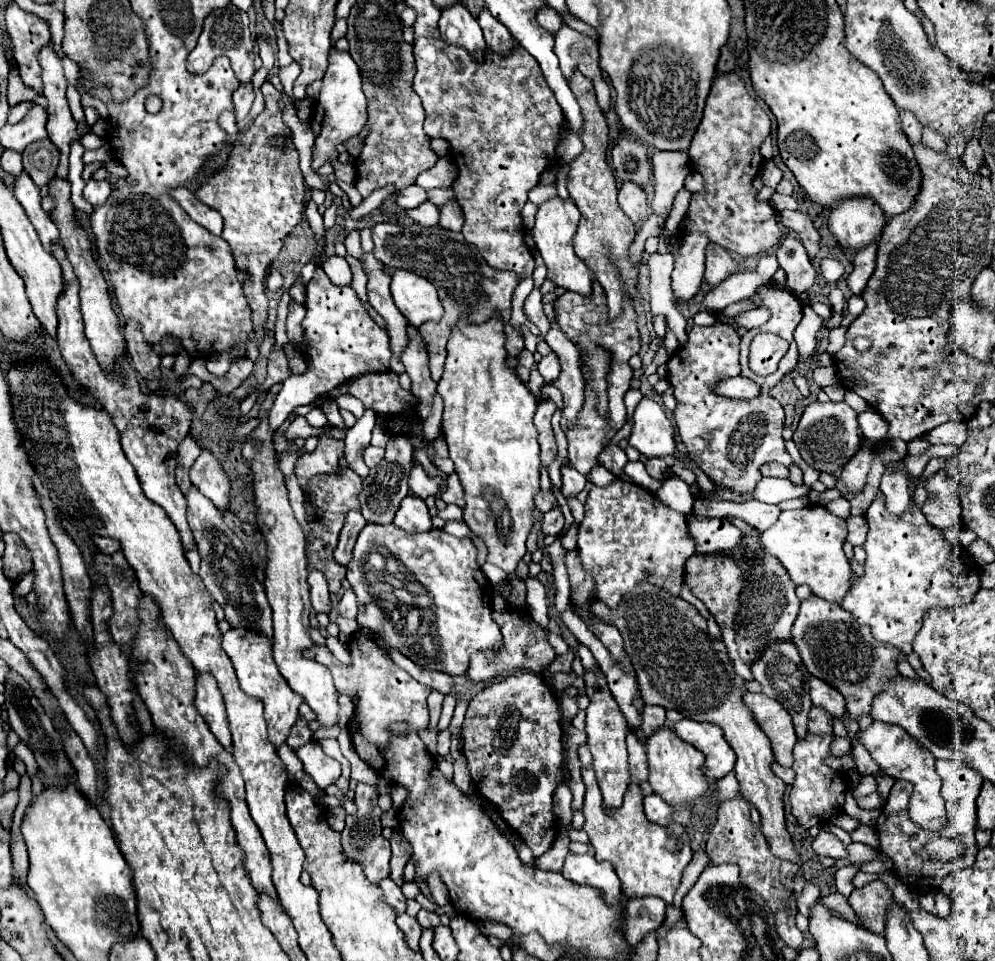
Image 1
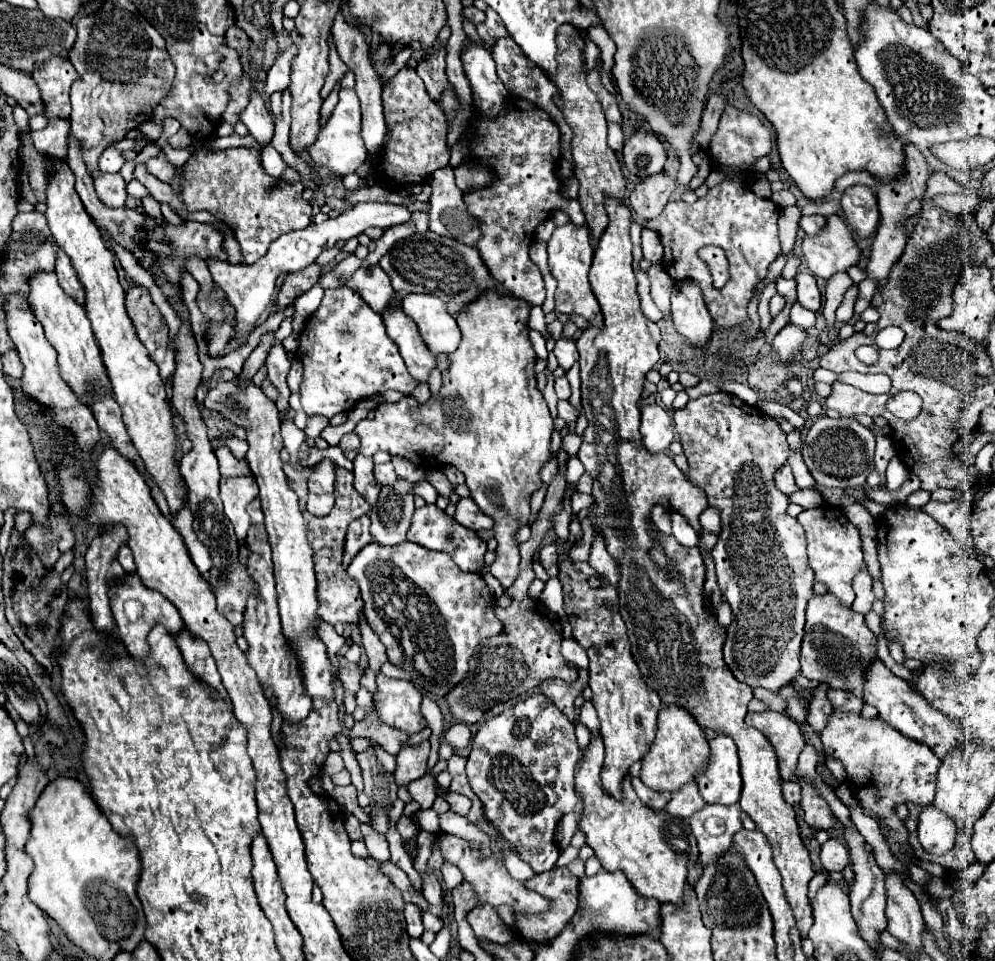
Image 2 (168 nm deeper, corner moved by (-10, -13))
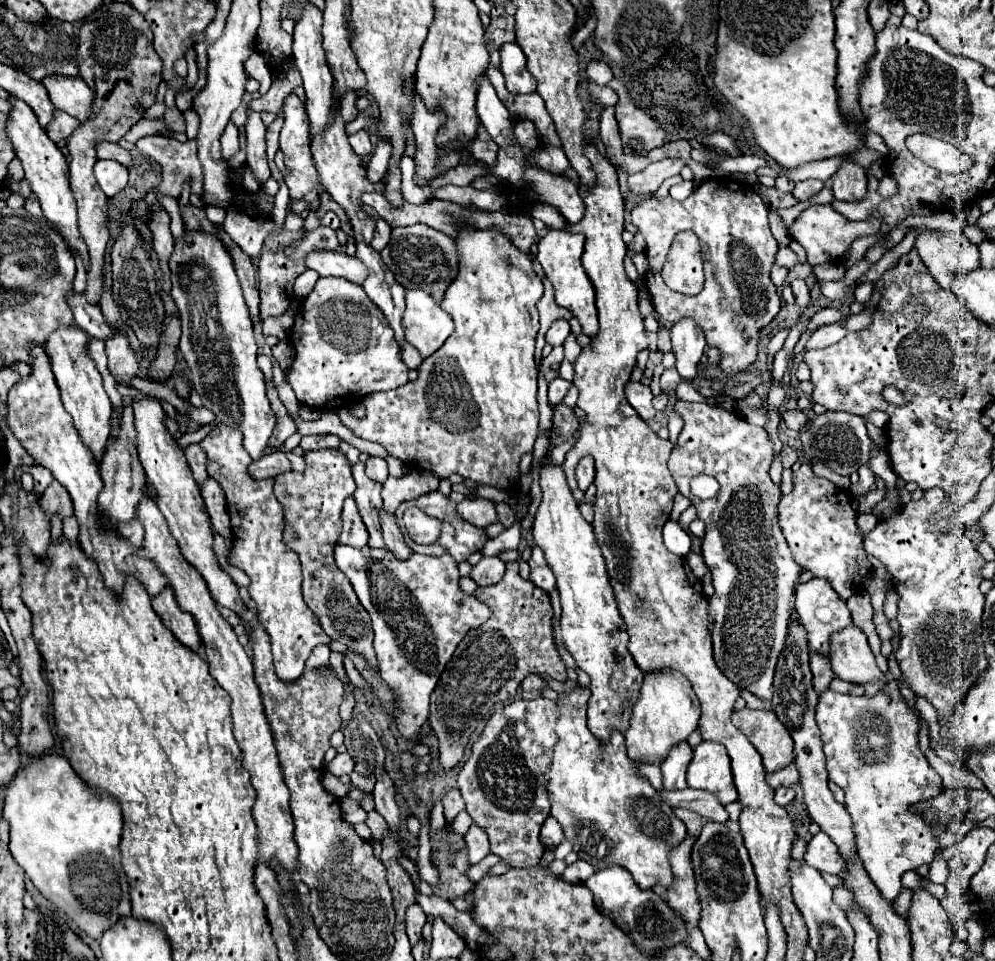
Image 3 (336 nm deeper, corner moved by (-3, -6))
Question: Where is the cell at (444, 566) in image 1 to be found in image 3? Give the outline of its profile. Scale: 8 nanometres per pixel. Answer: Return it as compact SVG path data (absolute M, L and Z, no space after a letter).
M336 546L334 558L338 568L348 576L348 580L354 586L354 592L358 594L358 600L366 608L366 612L372 618L372 630L376 634L374 638L374 650L378 656L378 668L382 674L382 680L394 690L398 710L398 730L414 738L420 730L420 726L428 718L428 704L430 694L436 688L436 682L450 662L456 646L462 642L462 638L476 626L484 624L492 612L490 608L480 602L474 594L466 594L460 590L460 572L458 564L450 554L444 556L428 556L428 554L412 554L408 560L404 560L400 566L396 562L390 562L388 556L392 556L388 550L378 548L352 548L352 546Z

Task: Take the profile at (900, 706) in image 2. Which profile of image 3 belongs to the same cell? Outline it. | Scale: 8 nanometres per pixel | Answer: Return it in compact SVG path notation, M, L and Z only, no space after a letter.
M858 626L840 630L832 636L832 670L838 678L862 684L876 682L878 688L886 690L886 674L876 666L876 658L866 640L866 634Z

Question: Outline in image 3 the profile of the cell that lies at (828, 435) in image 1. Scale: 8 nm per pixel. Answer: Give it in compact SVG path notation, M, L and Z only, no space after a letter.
M824 412L816 414L810 424L800 432L800 442L802 442L802 454L808 462L822 462L830 470L842 476L850 476L856 472L860 466L868 464L870 460L870 436L864 426L862 416L854 416L848 412Z

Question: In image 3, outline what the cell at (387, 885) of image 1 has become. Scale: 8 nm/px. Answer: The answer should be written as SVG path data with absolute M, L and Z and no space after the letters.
M416 904L408 906L408 910L406 910L406 934L408 934L412 944L416 944L422 938L424 922L426 922L424 910L420 910L420 906L416 906Z

